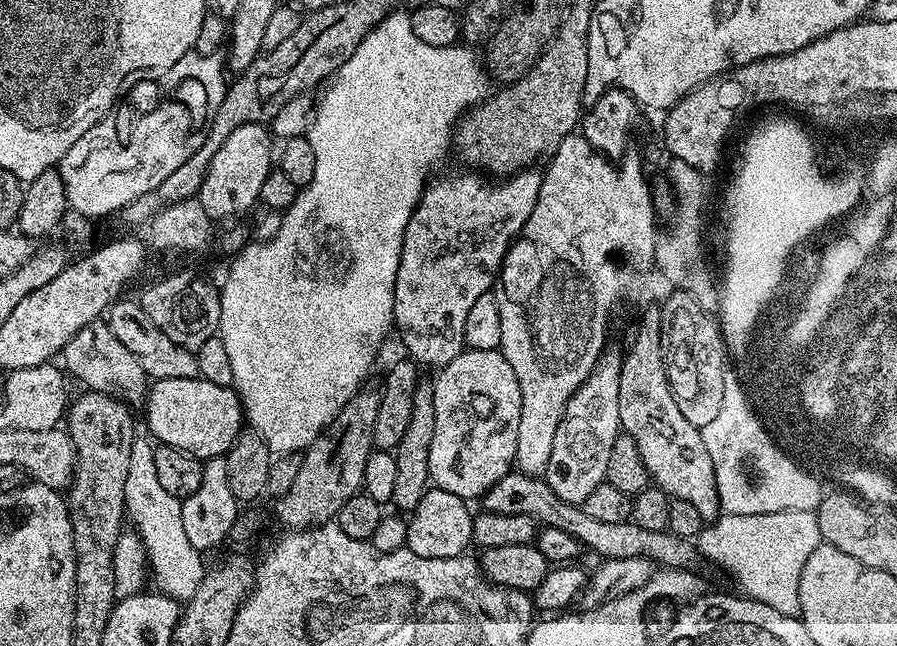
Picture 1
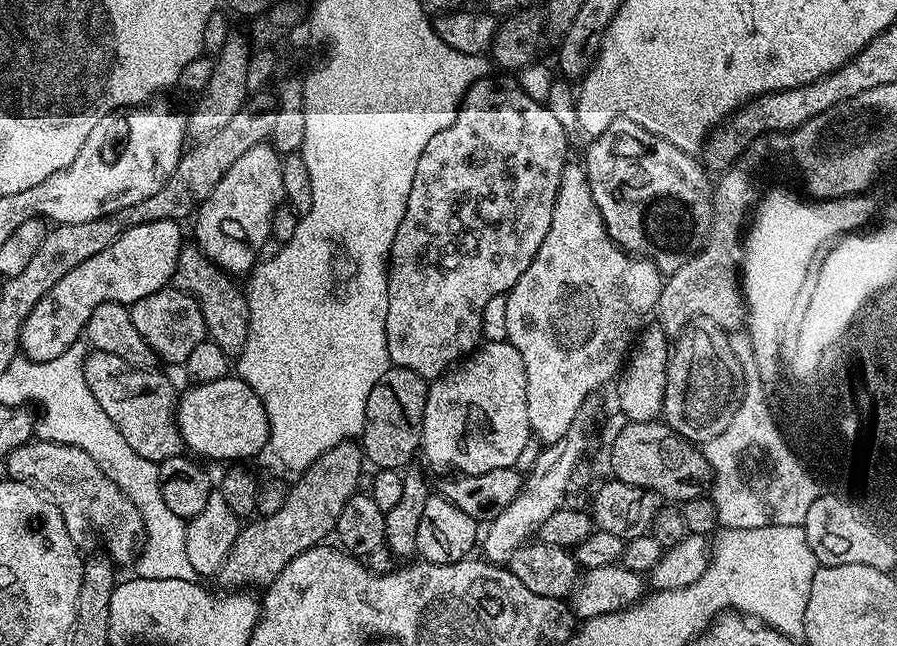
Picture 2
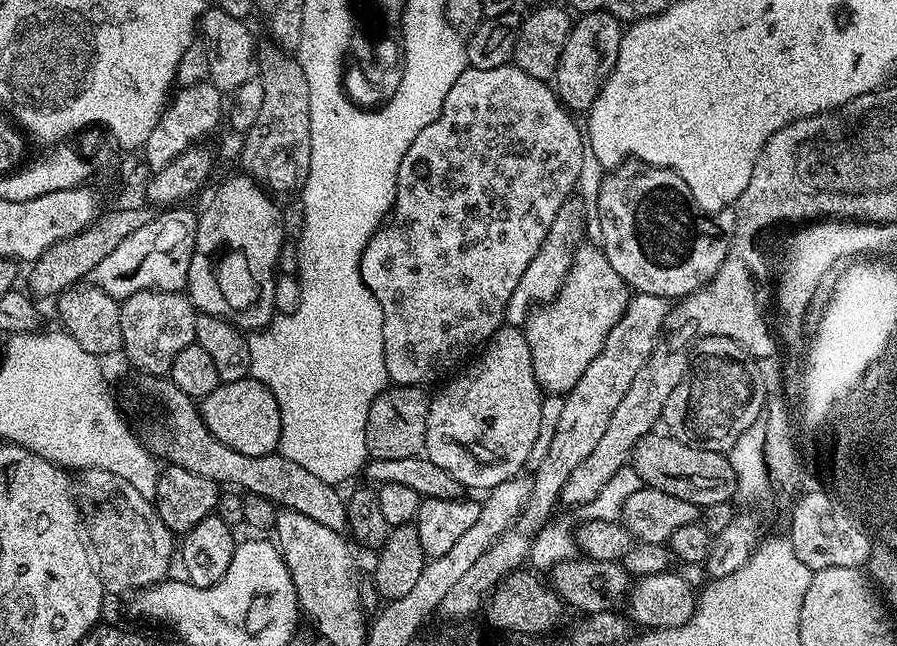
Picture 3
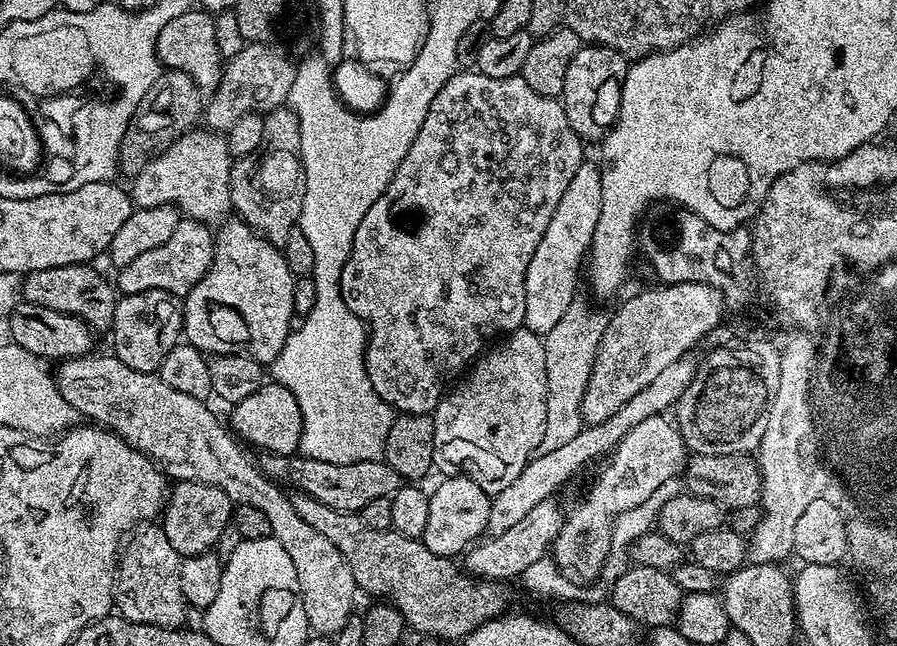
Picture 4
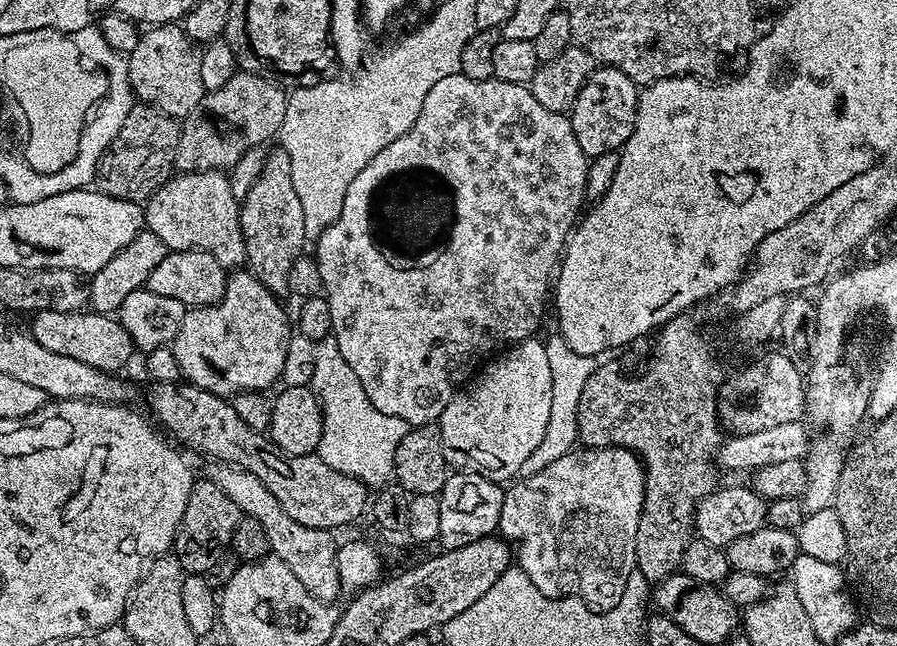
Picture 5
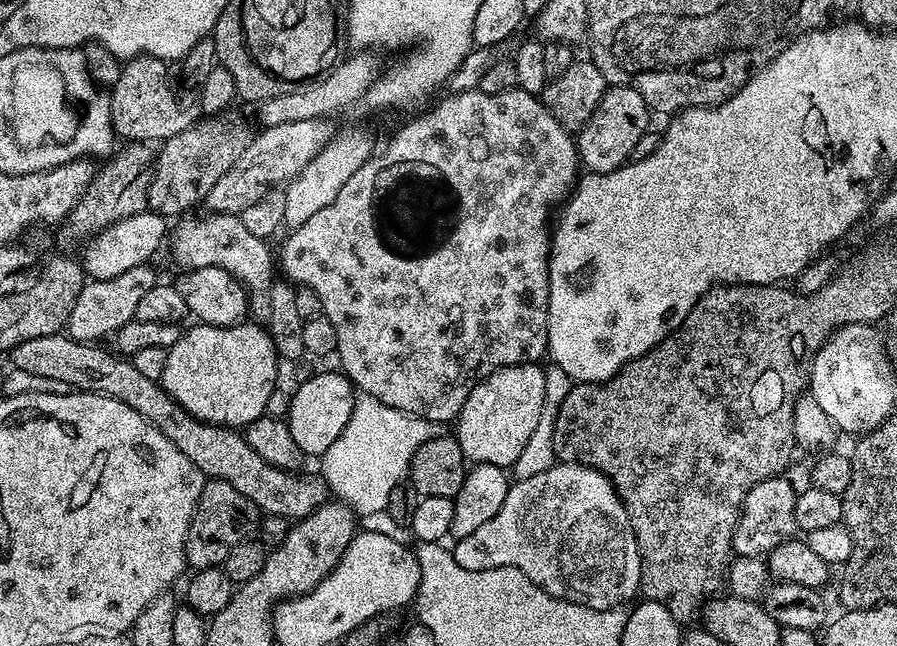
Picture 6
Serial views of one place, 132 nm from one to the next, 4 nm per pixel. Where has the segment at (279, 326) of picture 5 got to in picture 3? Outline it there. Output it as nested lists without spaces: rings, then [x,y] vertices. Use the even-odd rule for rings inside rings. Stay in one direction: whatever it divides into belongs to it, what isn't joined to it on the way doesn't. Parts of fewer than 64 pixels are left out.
[[[232,176],[212,197],[196,217],[196,245],[190,258],[190,274],[186,295],[197,313],[217,316],[241,330],[259,330],[268,327],[274,319],[276,308],[276,280],[280,247],[286,242],[284,223],[280,221],[281,209],[271,195],[251,176]]]

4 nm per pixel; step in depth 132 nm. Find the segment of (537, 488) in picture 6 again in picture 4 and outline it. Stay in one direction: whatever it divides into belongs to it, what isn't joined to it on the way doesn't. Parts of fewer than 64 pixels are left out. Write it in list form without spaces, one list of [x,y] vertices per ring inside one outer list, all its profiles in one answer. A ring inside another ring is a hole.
[[[661,414],[638,422],[614,449],[609,460],[608,466],[599,472],[586,499],[567,513],[552,547],[552,556],[558,566],[565,571],[576,572],[582,578],[594,577],[608,554],[611,555],[615,519],[630,509],[644,505],[652,492],[662,487],[668,478],[681,475],[687,467],[688,451],[679,428],[669,417]]]

